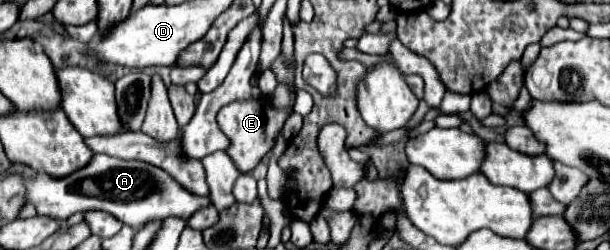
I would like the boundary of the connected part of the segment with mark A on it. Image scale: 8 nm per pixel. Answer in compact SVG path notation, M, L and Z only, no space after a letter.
M94 155L94 161L90 161L86 169L78 169L78 173L72 173L62 181L46 177L46 173L24 177L24 187L26 187L26 203L32 203L38 215L48 215L64 221L78 211L98 209L114 215L118 221L134 229L142 229L150 221L166 217L188 219L196 211L210 205L208 197L190 193L164 169L144 161L124 161L110 155Z

